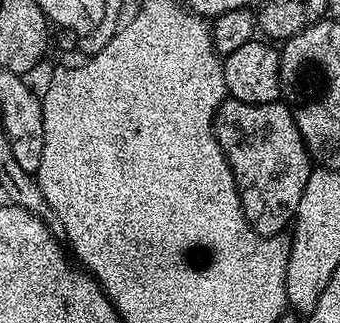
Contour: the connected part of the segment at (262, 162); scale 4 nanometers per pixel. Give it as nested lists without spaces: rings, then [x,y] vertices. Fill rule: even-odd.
[[[226,97],[213,118],[213,131],[215,140],[219,140],[219,148],[223,148],[225,158],[235,176],[245,218],[251,228],[259,232],[259,236],[276,238],[296,218],[299,196],[303,196],[303,188],[307,188],[311,169],[309,150],[299,132],[293,110],[281,100],[271,104],[243,104],[239,100]]]

